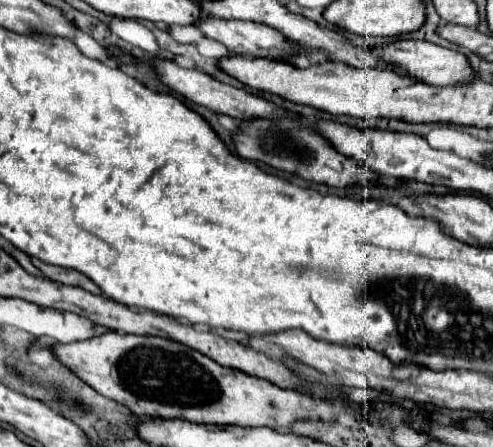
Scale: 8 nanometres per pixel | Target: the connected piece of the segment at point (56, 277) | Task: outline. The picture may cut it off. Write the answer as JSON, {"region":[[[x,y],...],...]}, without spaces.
{"region":[[[30,258],[30,260],[32,260],[32,264],[34,264],[38,270],[42,270],[42,274],[44,274],[46,278],[52,278],[54,282],[70,284],[70,286],[80,286],[80,288],[84,288],[84,290],[88,290],[88,292],[92,292],[92,294],[102,294],[102,290],[100,290],[88,276],[84,276],[84,274],[78,272],[78,270],[64,268],[64,266],[54,266],[54,264],[46,264],[46,262],[38,260],[38,258]]]}

